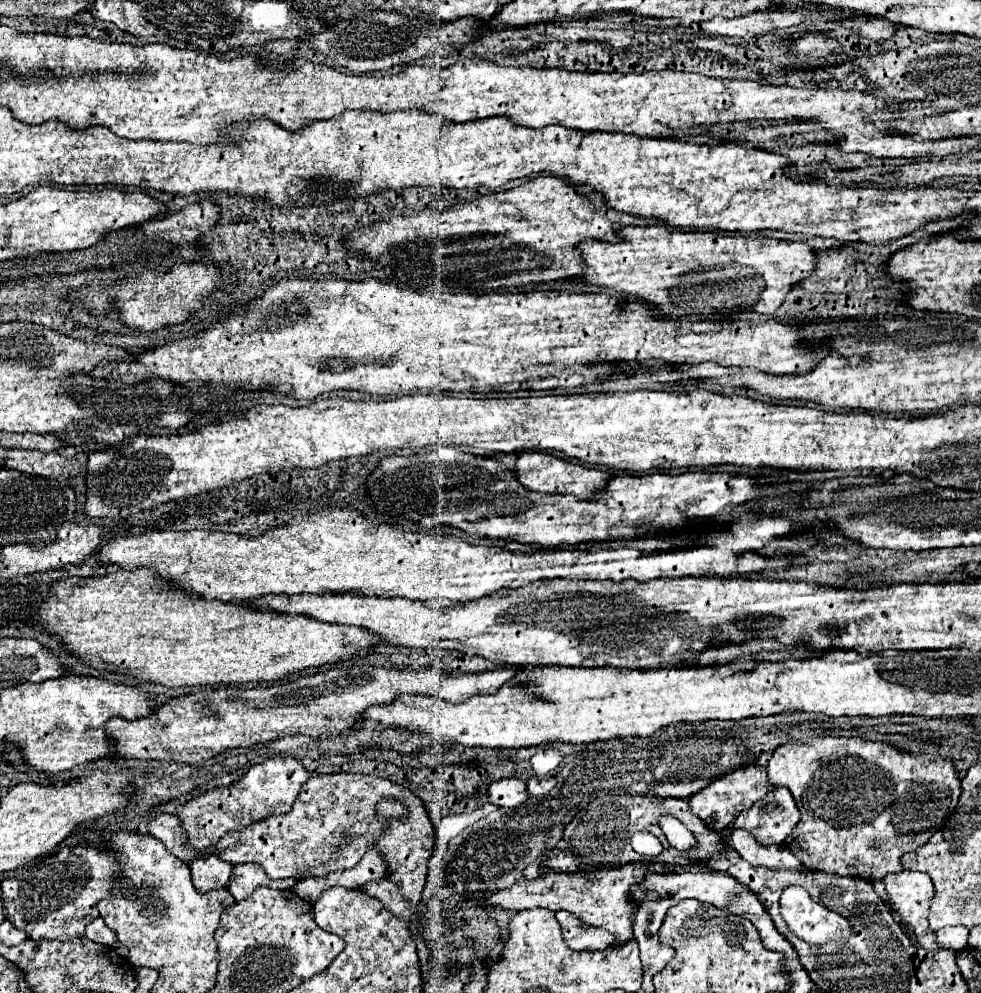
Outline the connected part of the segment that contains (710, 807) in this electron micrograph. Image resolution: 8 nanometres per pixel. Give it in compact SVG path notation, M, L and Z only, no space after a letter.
M746 766L746 768L732 770L732 772L724 774L722 778L710 782L704 790L700 790L700 792L694 794L694 796L690 796L690 798L688 798L688 804L690 804L690 810L692 810L700 820L704 820L704 824L708 826L708 830L722 834L726 828L730 828L732 820L734 820L740 812L750 810L764 794L768 794L768 790L770 790L770 784L768 784L768 776L766 776L766 768Z

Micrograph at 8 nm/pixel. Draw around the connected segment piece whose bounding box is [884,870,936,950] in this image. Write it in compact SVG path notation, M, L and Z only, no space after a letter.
M902 870L896 874L888 874L884 878L890 902L900 912L902 922L914 928L918 944L922 948L934 950L936 934L928 928L928 908L934 896L934 884L924 872Z

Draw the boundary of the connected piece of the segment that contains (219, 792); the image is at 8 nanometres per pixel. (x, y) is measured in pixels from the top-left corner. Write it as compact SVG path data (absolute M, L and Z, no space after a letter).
M286 756L286 758L270 758L262 764L252 766L236 784L228 788L216 788L198 798L192 798L182 808L178 808L178 816L182 826L192 840L192 846L198 850L216 844L220 836L232 830L242 830L248 824L254 824L272 814L280 814L282 806L292 806L296 794L302 784L308 780L308 772L302 762Z

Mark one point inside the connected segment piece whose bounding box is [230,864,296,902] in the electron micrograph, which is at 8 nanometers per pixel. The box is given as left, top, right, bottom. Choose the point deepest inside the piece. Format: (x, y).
(245, 878)

